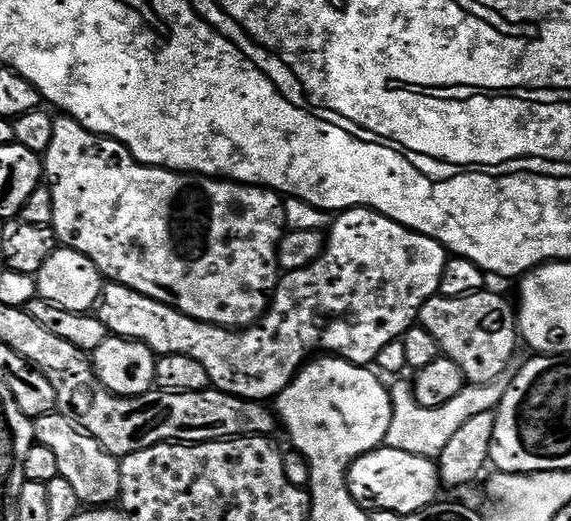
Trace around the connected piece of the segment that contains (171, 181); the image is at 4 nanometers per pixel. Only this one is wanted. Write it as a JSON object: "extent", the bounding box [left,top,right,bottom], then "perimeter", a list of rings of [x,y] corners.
{"extent":[44,114,286,330],"perimeter":[[[62,114],[52,126],[52,146],[44,153],[44,180],[52,190],[52,225],[58,235],[59,245],[80,250],[102,271],[107,281],[123,284],[145,296],[159,296],[166,303],[178,308],[190,318],[196,318],[205,324],[216,324],[221,328],[241,330],[258,323],[266,309],[270,307],[270,297],[280,279],[278,267],[278,247],[282,241],[286,227],[286,205],[283,197],[270,188],[259,188],[257,184],[239,184],[225,178],[196,176],[184,172],[174,172],[170,168],[153,168],[150,164],[142,164],[118,140],[109,140],[106,136],[97,136],[78,120]]]}

